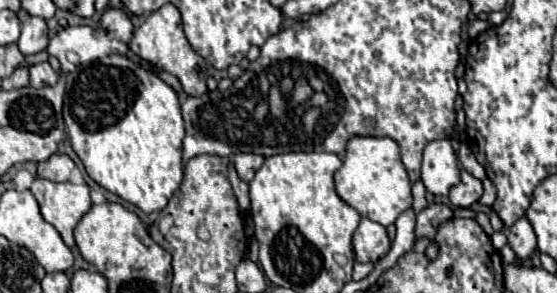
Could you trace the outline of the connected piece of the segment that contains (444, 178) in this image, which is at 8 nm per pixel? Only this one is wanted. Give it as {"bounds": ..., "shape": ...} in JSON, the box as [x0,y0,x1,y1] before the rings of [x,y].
{"bounds":[422,139,460,195],"shape":[[[448,139],[430,141],[422,159],[422,181],[432,195],[448,195],[448,191],[460,183],[458,157]]]}

